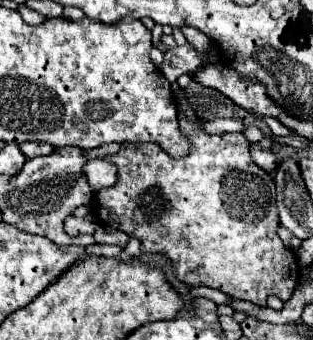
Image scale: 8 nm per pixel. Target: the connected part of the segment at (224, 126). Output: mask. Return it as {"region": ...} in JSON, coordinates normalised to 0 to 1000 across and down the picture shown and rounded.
{"region":[[[687,350],[687,356],[655,356],[655,379],[668,391],[700,391],[700,385],[783,385],[789,368],[776,368],[757,350]]]}

